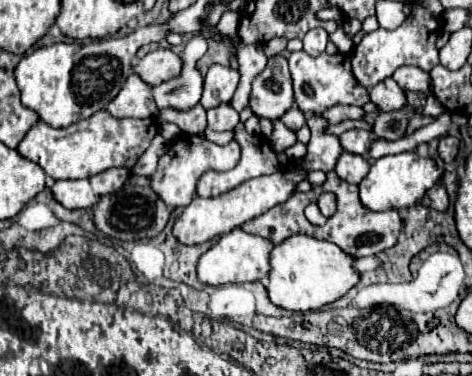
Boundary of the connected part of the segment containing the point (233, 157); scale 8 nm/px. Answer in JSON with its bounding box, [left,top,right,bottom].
[152,135,240,209]

